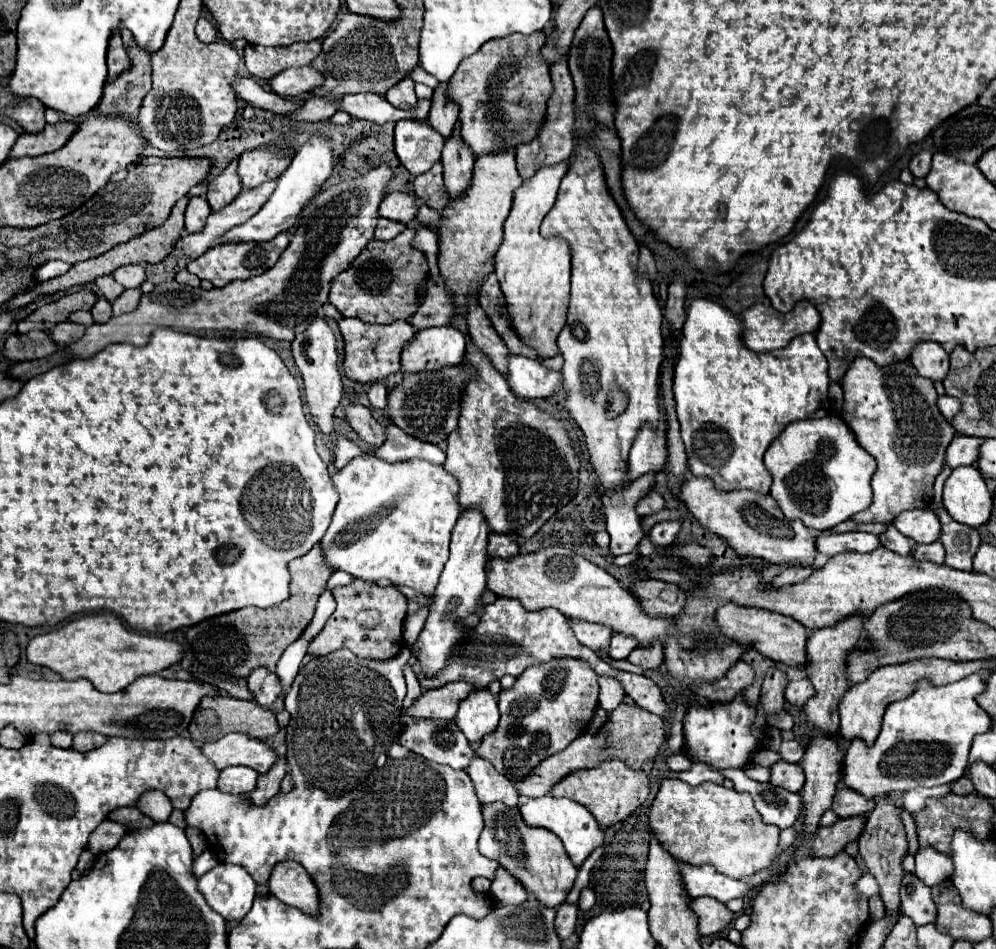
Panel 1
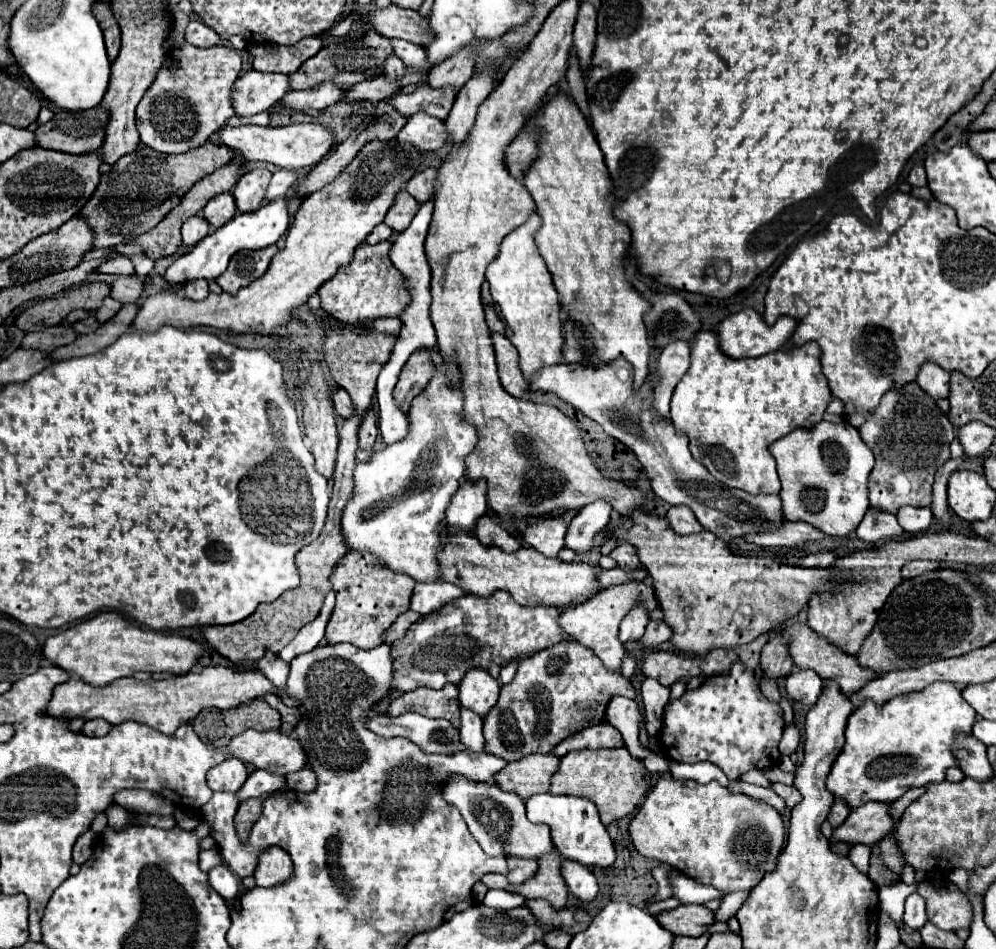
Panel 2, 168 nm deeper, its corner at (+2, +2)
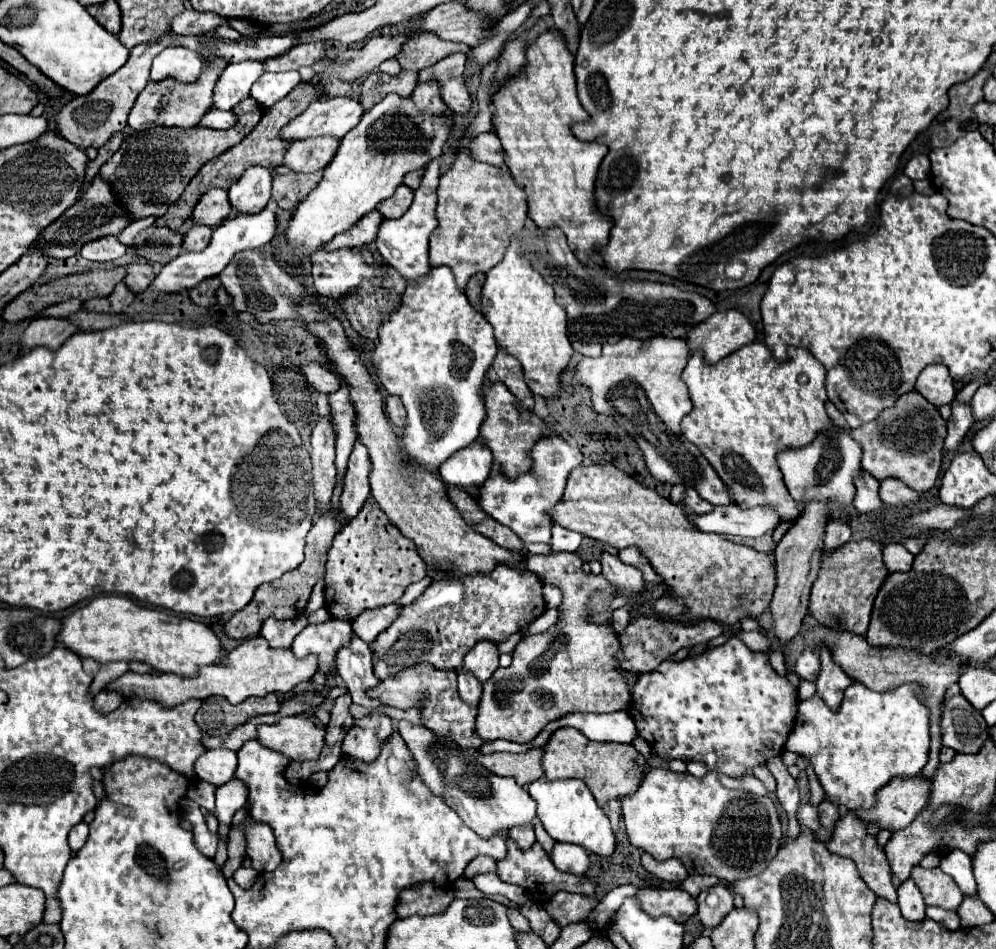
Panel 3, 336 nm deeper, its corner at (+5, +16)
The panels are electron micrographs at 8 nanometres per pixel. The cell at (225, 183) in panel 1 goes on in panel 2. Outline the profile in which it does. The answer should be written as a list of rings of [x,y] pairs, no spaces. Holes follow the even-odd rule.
[[[223,192],[223,194],[215,196],[215,198],[211,198],[207,202],[207,206],[203,208],[203,216],[213,228],[219,228],[225,222],[233,220],[235,214],[237,214],[237,206],[235,206],[235,200],[233,200],[233,196],[229,192]]]

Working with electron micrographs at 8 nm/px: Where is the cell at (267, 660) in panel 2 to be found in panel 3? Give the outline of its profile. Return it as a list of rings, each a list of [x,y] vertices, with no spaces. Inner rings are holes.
[[[298,616],[296,620],[276,620],[268,618],[262,624],[260,636],[264,636],[270,648],[290,648],[294,636],[308,624],[306,616]]]

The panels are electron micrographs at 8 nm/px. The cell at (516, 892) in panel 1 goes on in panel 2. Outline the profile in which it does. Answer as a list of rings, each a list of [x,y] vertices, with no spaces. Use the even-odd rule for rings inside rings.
[[[507,858],[507,864],[509,864],[507,878],[513,886],[523,884],[537,872],[537,862],[533,862],[533,858]]]

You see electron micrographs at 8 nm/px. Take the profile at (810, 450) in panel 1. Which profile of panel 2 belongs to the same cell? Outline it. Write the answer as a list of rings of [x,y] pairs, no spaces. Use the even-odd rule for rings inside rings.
[[[819,422],[813,428],[797,428],[791,434],[779,438],[769,446],[773,458],[777,460],[777,474],[781,480],[781,500],[783,500],[783,514],[791,522],[807,522],[817,526],[823,534],[829,536],[849,536],[865,516],[869,508],[869,492],[867,492],[867,478],[873,470],[875,458],[873,452],[865,446],[859,432],[841,422]]]

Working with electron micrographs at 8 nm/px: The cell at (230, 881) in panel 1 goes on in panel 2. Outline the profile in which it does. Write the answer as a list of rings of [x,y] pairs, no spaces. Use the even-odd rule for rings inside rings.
[[[215,866],[209,872],[209,884],[213,886],[213,890],[217,890],[227,902],[231,902],[237,892],[239,892],[239,882],[235,878],[235,874],[227,868],[227,866]]]

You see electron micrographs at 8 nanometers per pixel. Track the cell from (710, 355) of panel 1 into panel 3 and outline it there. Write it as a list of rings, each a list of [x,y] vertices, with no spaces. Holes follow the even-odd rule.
[[[746,344],[744,348],[728,354],[716,364],[704,362],[702,350],[694,350],[688,358],[688,364],[682,372],[682,380],[688,386],[690,400],[694,404],[692,412],[682,420],[682,434],[686,436],[688,442],[696,444],[702,454],[708,458],[708,462],[714,466],[718,476],[724,480],[726,488],[734,494],[734,502],[740,508],[750,508],[750,506],[762,506],[762,504],[774,504],[786,520],[792,520],[798,516],[798,506],[794,504],[792,496],[788,494],[782,472],[776,464],[776,454],[784,448],[790,446],[806,446],[816,432],[822,428],[828,428],[832,422],[826,416],[824,402],[826,398],[826,368],[810,356],[806,348],[788,348],[788,360],[778,362],[774,360],[770,348],[766,344]],[[806,374],[808,382],[800,384],[798,376]]]

